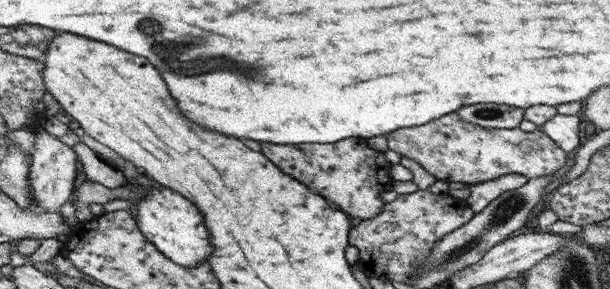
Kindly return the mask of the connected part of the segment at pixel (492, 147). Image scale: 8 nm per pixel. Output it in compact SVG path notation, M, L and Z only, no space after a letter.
M457 111L424 125L390 131L388 148L416 161L437 180L465 185L485 183L516 173L525 177L551 177L569 161L568 155L538 127L533 132L514 129L486 129L466 123Z

